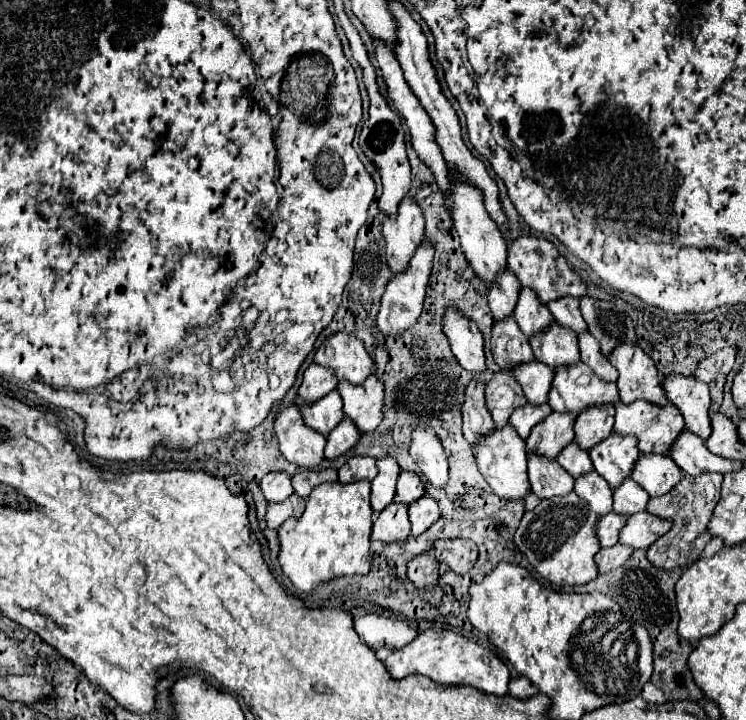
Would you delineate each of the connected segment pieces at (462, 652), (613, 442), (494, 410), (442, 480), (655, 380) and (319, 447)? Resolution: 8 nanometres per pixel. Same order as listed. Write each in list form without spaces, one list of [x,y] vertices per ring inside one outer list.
[[[447,629],[421,631],[415,641],[391,653],[385,665],[391,677],[395,679],[417,673],[417,675],[429,675],[429,679],[433,679],[439,685],[469,685],[489,695],[499,695],[499,697],[507,695],[507,685],[509,685],[507,665],[491,649],[481,647],[469,641],[467,637]]]
[[[611,433],[599,445],[589,449],[589,457],[595,471],[609,483],[611,489],[615,489],[623,477],[631,475],[635,459],[639,457],[639,449],[633,435]]]
[[[497,371],[497,373],[487,381],[487,385],[485,385],[485,401],[487,401],[485,405],[487,405],[487,409],[489,409],[489,413],[491,413],[493,421],[495,421],[495,425],[507,425],[509,415],[511,415],[519,405],[525,405],[525,403],[527,403],[521,385],[517,385],[517,381],[511,377],[509,371]]]
[[[427,425],[413,427],[411,433],[411,457],[421,467],[427,481],[435,487],[447,485],[447,455],[443,451],[443,445],[435,431]]]
[[[617,345],[609,355],[611,365],[619,371],[617,387],[619,399],[631,403],[635,399],[647,399],[651,403],[667,403],[661,377],[655,363],[639,345]]]
[[[297,405],[283,407],[275,417],[273,429],[285,459],[297,463],[303,469],[313,469],[323,463],[325,435],[305,425]]]

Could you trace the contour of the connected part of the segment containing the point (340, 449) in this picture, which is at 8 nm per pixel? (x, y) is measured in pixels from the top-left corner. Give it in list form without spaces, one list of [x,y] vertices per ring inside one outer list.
[[[343,417],[343,421],[339,421],[339,425],[327,435],[327,445],[325,445],[325,459],[335,459],[339,455],[343,455],[345,451],[349,451],[355,441],[359,441],[361,433],[355,427],[355,423],[349,417]]]

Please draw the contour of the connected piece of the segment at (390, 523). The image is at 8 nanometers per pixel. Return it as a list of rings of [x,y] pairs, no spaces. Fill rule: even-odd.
[[[391,503],[383,513],[377,515],[373,523],[373,539],[377,541],[405,541],[411,531],[411,523],[407,519],[407,505]]]

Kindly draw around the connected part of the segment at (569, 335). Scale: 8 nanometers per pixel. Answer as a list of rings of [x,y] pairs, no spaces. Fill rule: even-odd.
[[[551,323],[545,331],[531,335],[529,343],[533,349],[533,355],[547,363],[551,369],[557,369],[559,365],[573,365],[579,363],[579,349],[575,345],[577,333],[571,329],[561,327],[559,323]]]

